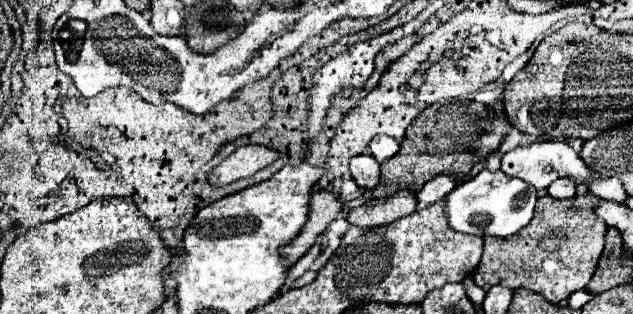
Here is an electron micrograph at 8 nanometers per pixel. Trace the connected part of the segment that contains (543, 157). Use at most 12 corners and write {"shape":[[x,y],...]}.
{"shape":[[538,141],[502,157],[502,171],[536,189],[558,177],[602,177],[564,141]]}

